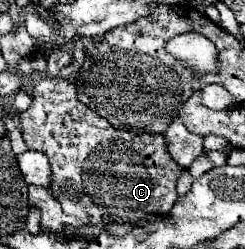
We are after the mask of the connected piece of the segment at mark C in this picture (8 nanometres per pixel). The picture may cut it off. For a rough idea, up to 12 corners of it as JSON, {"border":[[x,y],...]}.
{"border":[[70,79],[20,113],[64,225],[166,215],[184,169],[162,133],[112,127]]}

